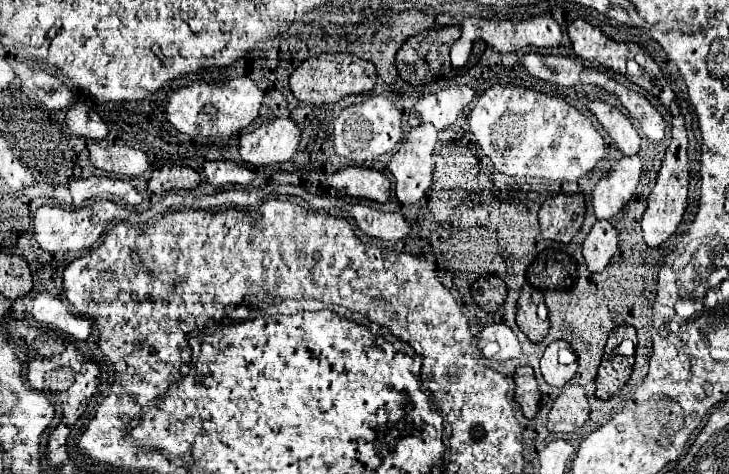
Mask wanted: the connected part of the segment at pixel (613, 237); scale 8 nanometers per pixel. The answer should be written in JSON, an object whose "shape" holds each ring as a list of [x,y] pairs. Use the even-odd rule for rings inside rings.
{"shape":[[[597,222],[583,240],[583,258],[589,272],[601,272],[617,252],[617,232],[609,222]]]}

